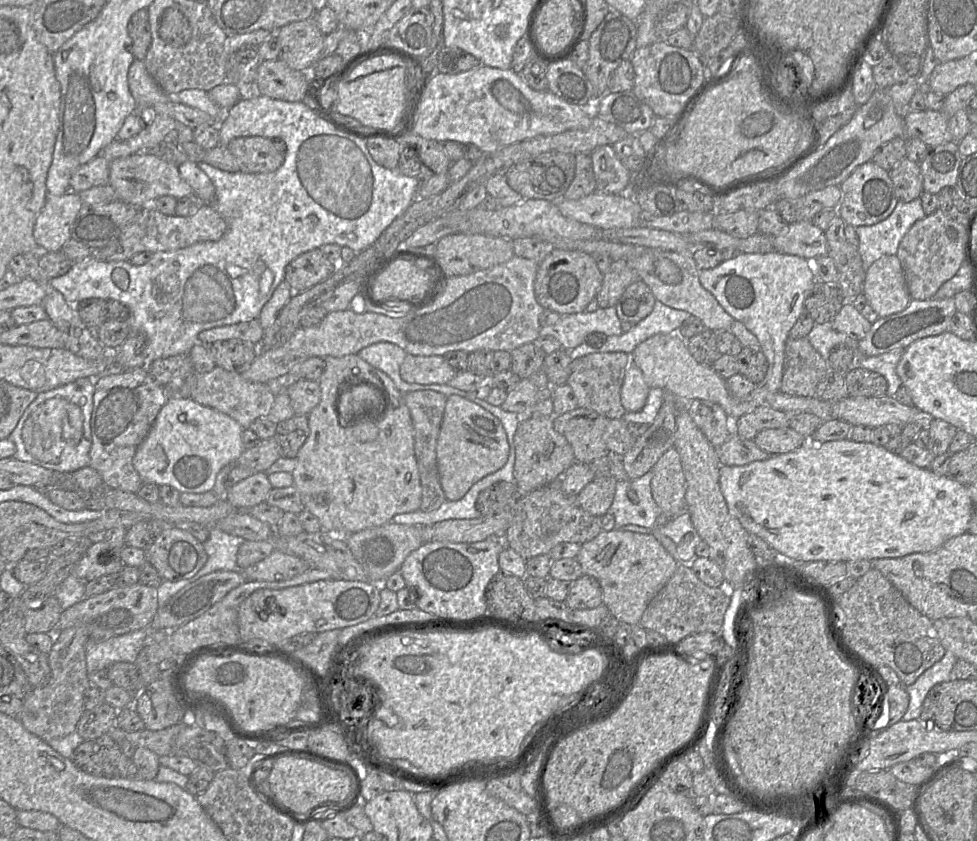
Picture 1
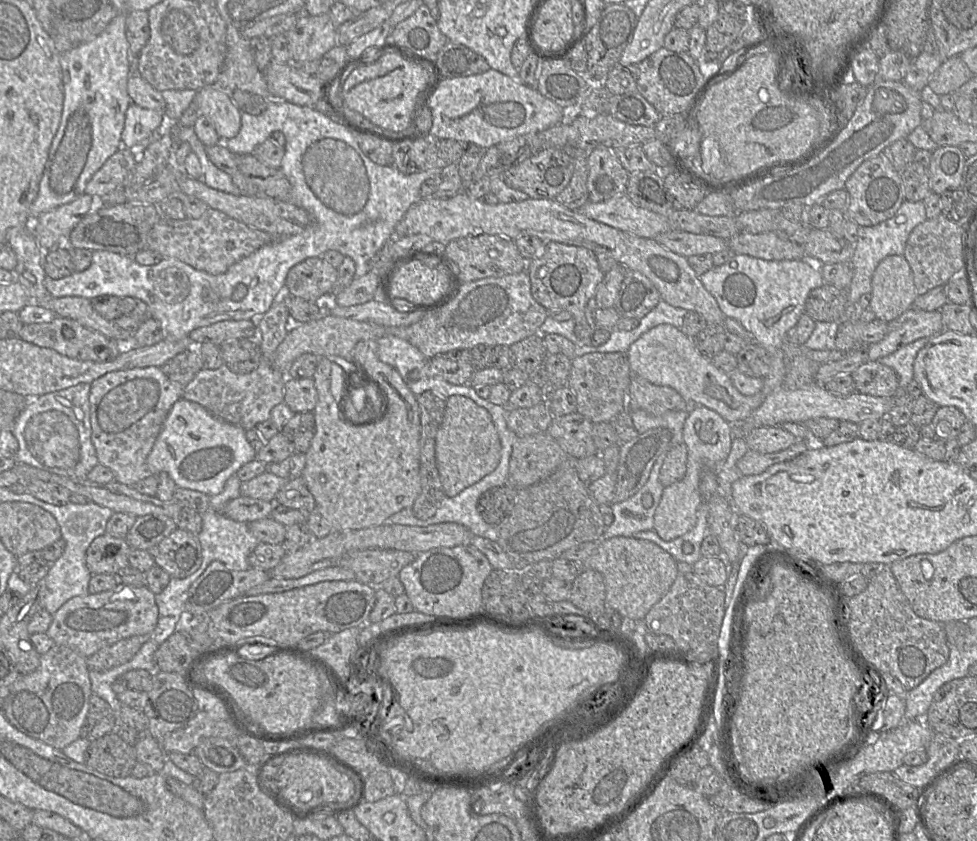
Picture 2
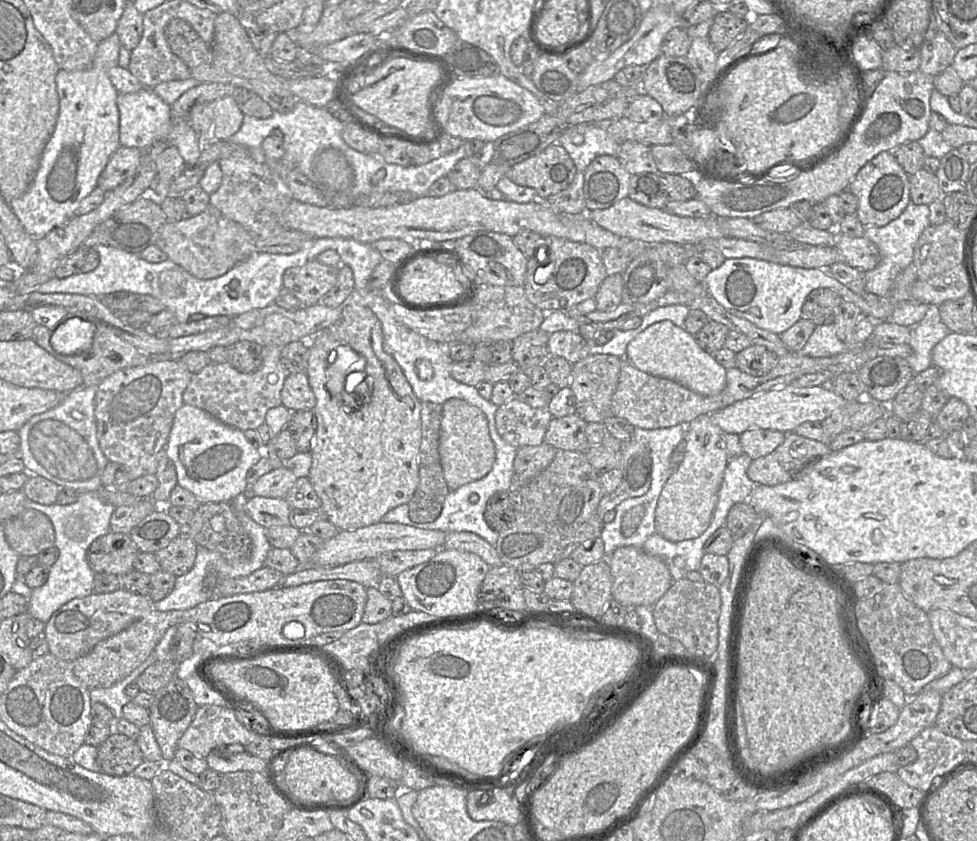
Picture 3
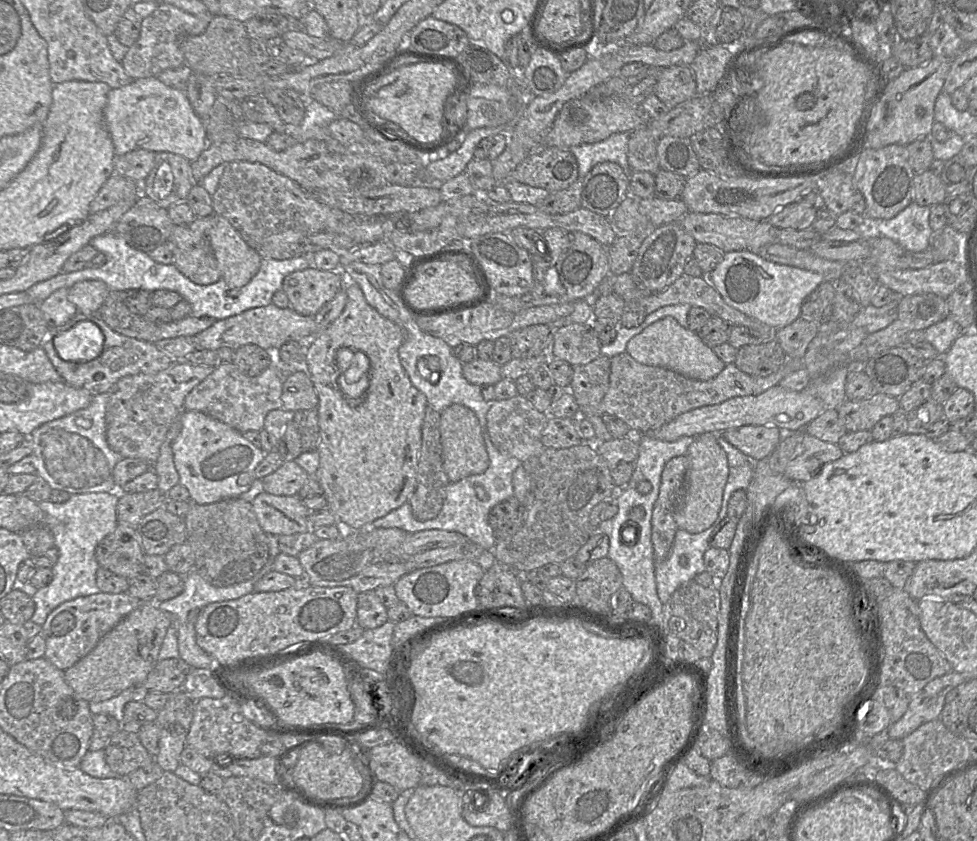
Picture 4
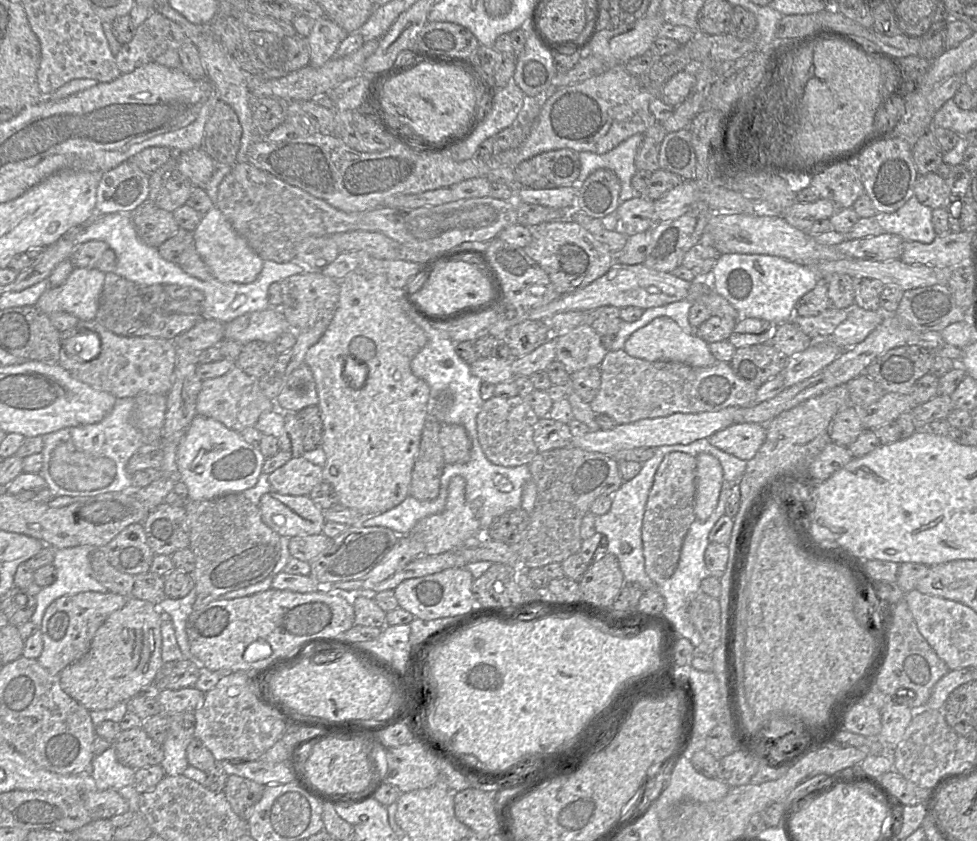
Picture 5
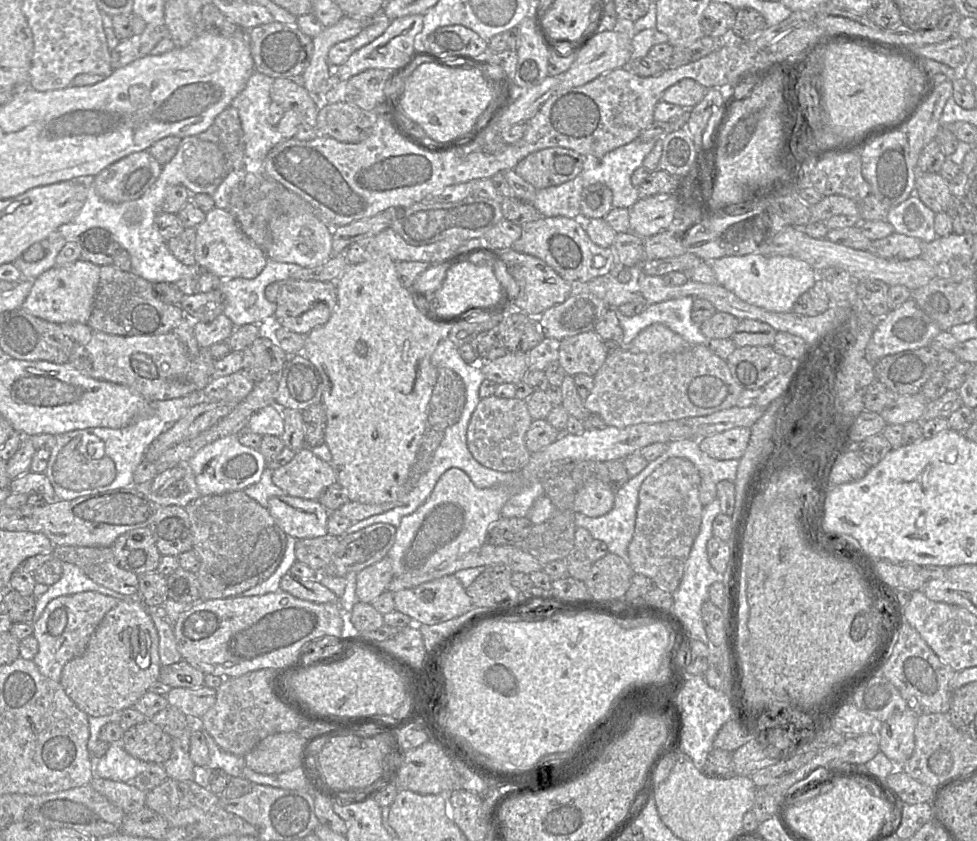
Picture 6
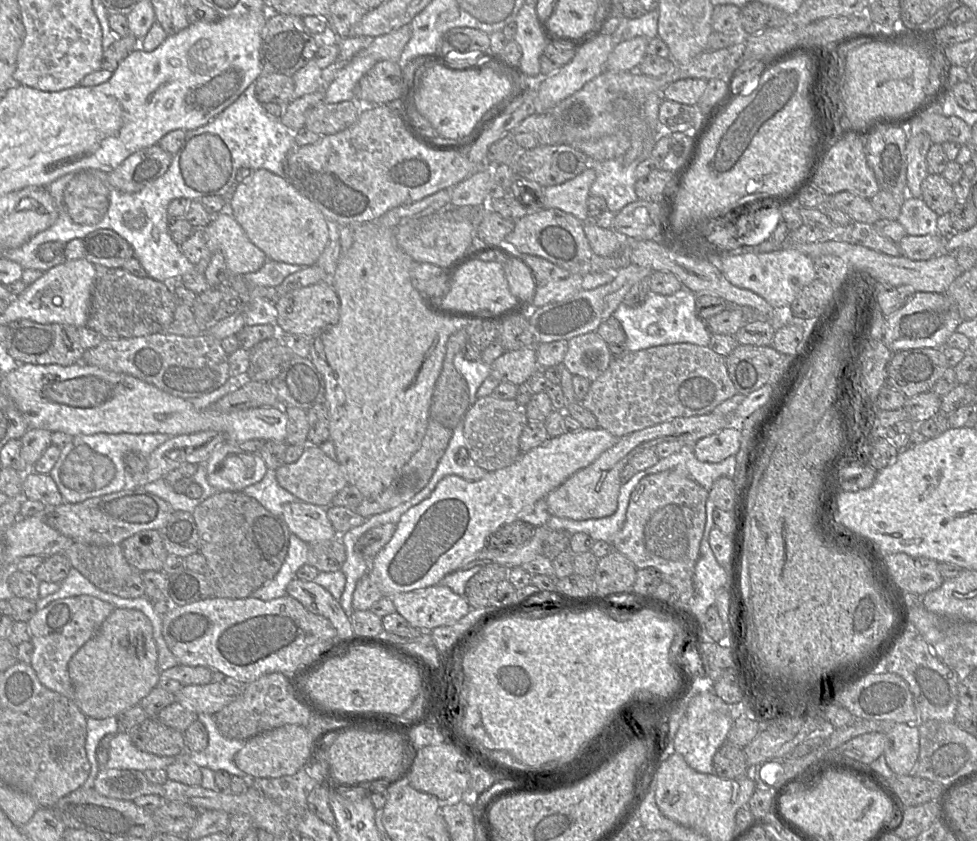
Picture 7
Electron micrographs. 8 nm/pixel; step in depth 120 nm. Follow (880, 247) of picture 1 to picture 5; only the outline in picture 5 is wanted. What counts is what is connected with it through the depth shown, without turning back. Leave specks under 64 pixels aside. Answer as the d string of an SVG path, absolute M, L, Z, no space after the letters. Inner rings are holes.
M912 196L902 207L892 213L874 216L885 233L900 236L904 241L931 243L936 238L932 226L932 209Z

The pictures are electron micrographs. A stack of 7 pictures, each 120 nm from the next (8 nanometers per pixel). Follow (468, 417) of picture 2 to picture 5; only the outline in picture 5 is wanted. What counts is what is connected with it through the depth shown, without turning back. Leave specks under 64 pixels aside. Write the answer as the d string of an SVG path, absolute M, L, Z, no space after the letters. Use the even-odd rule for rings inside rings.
M441 424L439 442L446 464L463 464L470 459L471 442L463 426Z

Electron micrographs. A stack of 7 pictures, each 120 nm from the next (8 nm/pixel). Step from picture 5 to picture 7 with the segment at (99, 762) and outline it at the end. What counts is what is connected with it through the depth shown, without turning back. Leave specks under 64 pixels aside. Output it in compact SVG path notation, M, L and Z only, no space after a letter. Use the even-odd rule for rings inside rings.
M119 731L116 733L109 747L109 759L104 766L105 769L128 769L144 772L150 769L163 769L165 770L167 766L174 763L176 757L173 756L157 756L147 752L139 750L132 742L129 733Z

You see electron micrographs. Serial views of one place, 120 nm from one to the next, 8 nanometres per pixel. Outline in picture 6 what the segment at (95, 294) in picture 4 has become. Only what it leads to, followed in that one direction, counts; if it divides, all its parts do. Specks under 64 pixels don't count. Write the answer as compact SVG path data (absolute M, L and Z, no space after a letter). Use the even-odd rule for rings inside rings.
M82 259L67 266L54 266L33 280L33 286L21 309L58 325L65 322L87 324L93 309L99 277L100 266Z

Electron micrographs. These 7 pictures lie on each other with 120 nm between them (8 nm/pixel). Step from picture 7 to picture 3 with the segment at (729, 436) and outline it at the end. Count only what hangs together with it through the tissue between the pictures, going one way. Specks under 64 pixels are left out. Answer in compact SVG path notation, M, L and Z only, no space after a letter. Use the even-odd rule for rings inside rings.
M751 428L740 434L743 451L752 460L767 456L779 447L787 434L770 429Z

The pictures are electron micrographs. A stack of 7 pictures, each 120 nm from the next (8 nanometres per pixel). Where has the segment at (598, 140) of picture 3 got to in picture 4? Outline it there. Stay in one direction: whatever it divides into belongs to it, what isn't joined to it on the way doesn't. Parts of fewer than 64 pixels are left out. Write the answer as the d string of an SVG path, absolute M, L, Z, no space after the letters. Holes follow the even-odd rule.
M619 132L619 133L614 133L605 140L597 143L582 144L571 147L570 151L571 153L573 153L578 163L578 178L583 180L585 176L590 172L590 170L599 163L613 162L618 164L624 170L630 182L630 176L632 174L632 170L628 164L628 158L627 158L629 138L630 138L630 132Z

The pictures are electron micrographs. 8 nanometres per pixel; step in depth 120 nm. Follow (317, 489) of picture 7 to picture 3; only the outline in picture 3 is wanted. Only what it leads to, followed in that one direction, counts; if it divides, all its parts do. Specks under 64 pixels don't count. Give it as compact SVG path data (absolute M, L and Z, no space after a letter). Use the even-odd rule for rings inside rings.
M281 467L262 475L249 487L254 496L285 499L297 479L291 470Z

